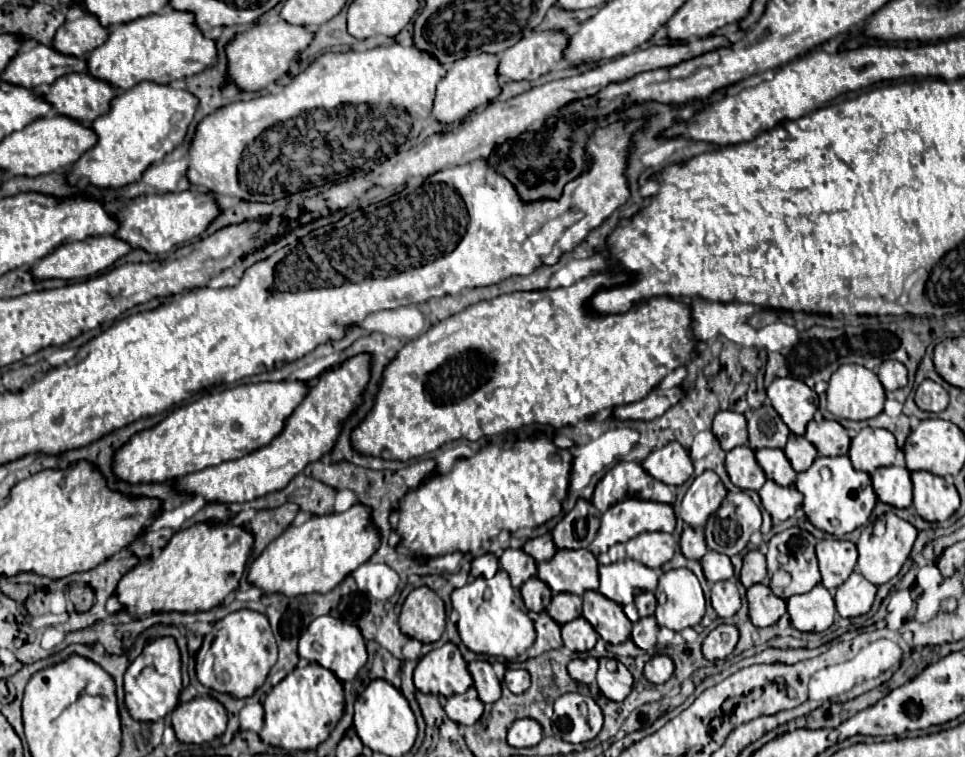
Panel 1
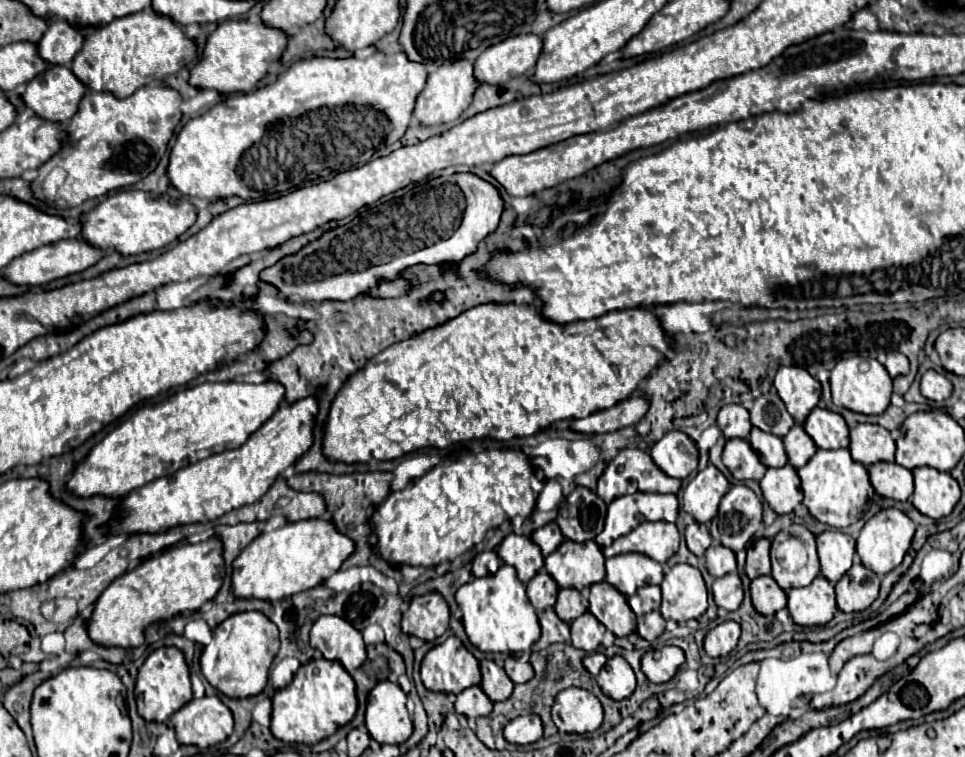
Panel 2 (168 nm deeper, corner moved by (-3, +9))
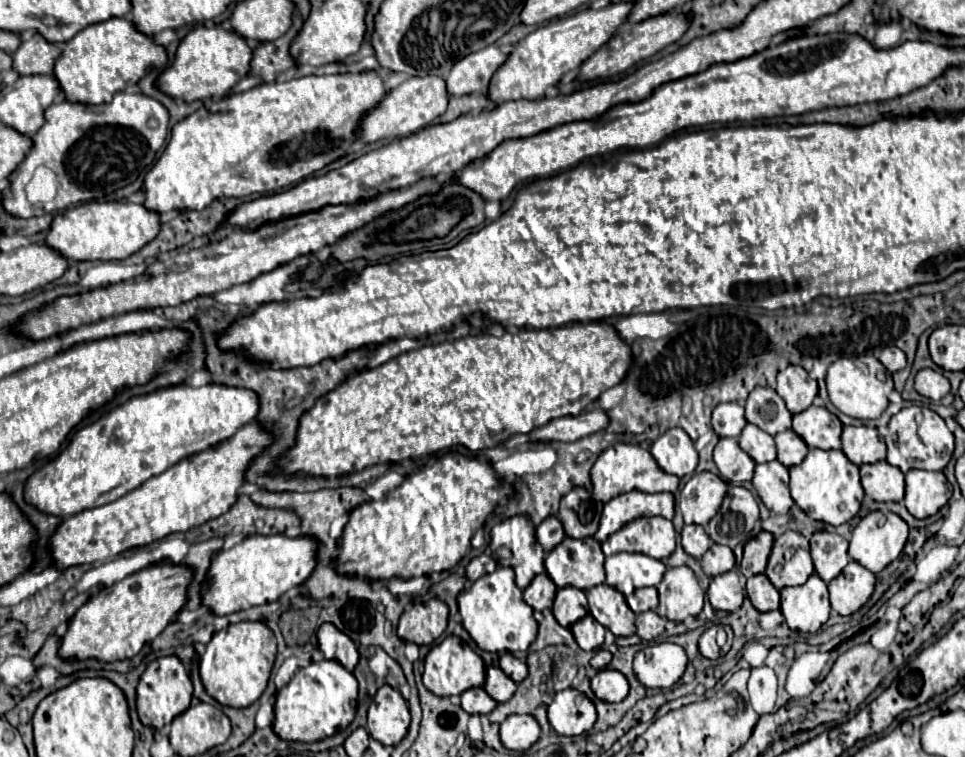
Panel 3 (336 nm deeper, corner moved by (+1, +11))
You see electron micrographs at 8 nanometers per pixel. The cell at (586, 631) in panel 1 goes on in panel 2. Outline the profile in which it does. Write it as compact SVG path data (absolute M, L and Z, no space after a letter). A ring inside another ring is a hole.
M584 613L578 619L574 619L570 623L570 629L572 629L574 647L588 653L602 643L602 637L606 633L606 627L592 613Z

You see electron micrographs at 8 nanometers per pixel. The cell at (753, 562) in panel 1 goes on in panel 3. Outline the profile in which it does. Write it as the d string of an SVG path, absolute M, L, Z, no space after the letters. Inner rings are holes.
M760 531L756 537L752 537L744 545L744 559L740 563L740 571L744 577L752 577L758 573L764 573L766 561L772 549L774 537L768 531Z

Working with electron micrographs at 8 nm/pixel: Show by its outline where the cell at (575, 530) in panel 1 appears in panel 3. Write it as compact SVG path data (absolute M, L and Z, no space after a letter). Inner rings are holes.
M574 487L568 495L562 497L558 519L564 525L568 537L584 539L592 537L598 531L600 515L604 503L594 499L594 495L582 487Z

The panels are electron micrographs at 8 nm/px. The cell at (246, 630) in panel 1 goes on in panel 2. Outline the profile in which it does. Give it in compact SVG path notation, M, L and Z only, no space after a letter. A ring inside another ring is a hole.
M260 611L238 613L224 623L242 623L242 629L214 629L214 639L210 645L204 647L200 657L202 675L214 689L224 693L226 697L254 697L266 687L270 663L278 653L278 627Z

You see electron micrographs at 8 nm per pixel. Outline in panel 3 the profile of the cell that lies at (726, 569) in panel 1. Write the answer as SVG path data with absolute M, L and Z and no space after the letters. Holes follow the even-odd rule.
M712 543L710 549L704 553L704 557L700 559L702 563L702 571L708 575L708 577L716 577L720 573L726 573L726 571L732 571L736 561L734 561L734 553L730 547L722 547L718 543Z

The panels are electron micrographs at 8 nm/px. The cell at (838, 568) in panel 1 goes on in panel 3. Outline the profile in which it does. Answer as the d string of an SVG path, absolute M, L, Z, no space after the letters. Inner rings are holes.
M818 531L812 535L810 553L816 573L830 583L848 563L848 541L836 533Z

